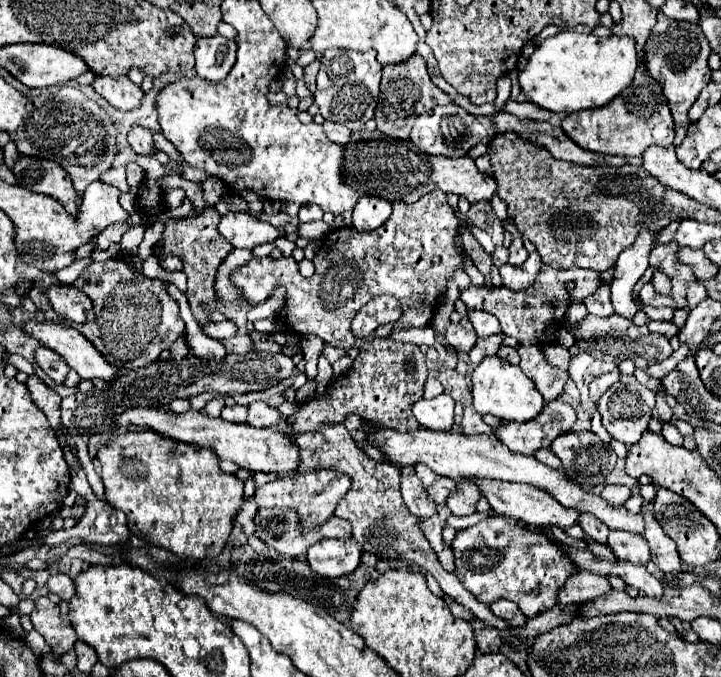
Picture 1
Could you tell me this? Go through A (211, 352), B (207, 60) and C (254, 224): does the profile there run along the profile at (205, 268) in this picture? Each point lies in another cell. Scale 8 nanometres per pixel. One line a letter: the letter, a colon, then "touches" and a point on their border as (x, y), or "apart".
A: touches (192, 314)
B: apart
C: touches (223, 235)

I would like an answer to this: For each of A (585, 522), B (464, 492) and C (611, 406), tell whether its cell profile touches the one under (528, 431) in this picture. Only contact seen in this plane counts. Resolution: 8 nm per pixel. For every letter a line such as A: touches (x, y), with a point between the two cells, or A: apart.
A: apart
B: apart
C: apart

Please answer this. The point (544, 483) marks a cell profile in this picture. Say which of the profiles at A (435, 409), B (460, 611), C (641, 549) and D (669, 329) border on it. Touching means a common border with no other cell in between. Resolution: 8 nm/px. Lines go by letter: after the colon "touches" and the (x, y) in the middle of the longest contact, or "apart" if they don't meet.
A: touches (434, 429)
B: apart
C: touches (627, 531)
D: apart

